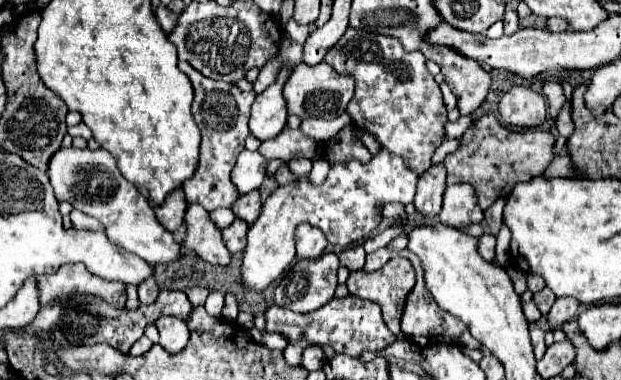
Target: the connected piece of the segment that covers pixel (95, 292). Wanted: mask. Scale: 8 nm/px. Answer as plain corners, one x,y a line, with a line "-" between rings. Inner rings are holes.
65,264
55,274
37,276
37,290
41,306
49,306
49,300
69,294
97,296
115,308
125,308
127,302
125,284
103,280
85,270
83,264

